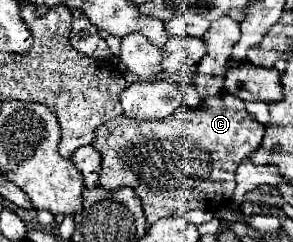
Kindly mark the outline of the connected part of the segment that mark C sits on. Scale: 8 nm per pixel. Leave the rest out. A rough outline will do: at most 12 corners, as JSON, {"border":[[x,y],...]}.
{"border":[[222,92],[96,130],[100,186],[134,188],[148,224],[232,200],[266,126]]}

